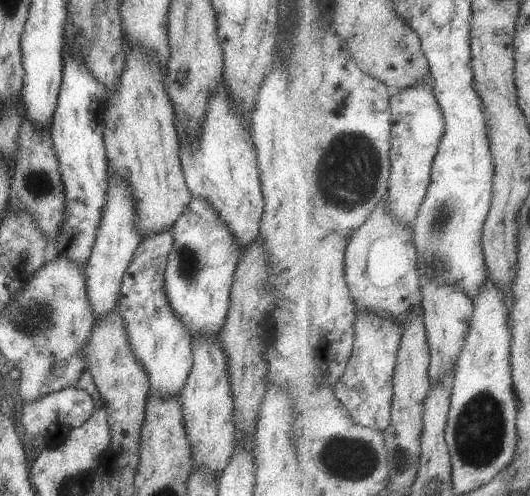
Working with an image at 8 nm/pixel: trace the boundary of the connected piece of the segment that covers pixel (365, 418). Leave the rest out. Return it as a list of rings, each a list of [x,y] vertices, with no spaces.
[[[357,310],[355,347],[344,376],[334,386],[338,400],[350,411],[356,424],[373,428],[381,433],[391,427],[392,405],[395,395],[394,378],[402,328],[391,319],[380,319],[373,313],[365,315]]]

